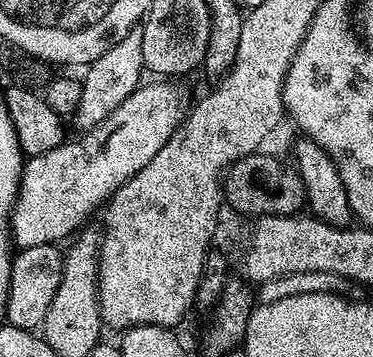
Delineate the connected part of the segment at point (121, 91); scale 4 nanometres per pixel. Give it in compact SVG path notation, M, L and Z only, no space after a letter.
M142 28L132 29L106 55L102 55L97 61L92 62L83 70L84 77L80 81L82 87L82 99L78 103L74 114L74 122L80 131L92 129L98 123L102 123L109 115L142 84L140 73L145 72L142 59Z

